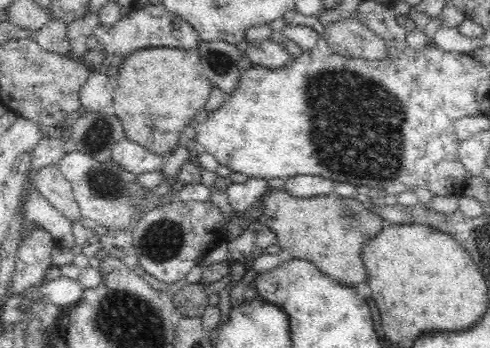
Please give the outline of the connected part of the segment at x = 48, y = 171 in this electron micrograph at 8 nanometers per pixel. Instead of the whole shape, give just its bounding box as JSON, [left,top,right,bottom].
[31,163,81,223]

